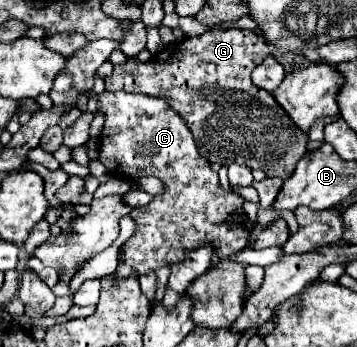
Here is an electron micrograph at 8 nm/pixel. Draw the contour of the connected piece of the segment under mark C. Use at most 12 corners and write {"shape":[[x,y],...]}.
{"shape":[[98,94],[100,162],[156,176],[130,216],[124,280],[206,242],[250,242],[224,224],[244,198],[220,188],[186,120],[156,96]]}

